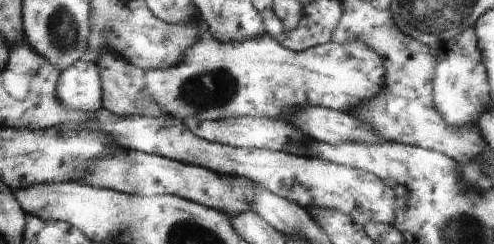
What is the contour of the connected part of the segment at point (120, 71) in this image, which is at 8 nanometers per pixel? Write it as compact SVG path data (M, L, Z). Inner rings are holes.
M103 50L95 61L102 80L102 107L118 116L153 116L168 118L159 111L146 90L146 71L123 61L118 53Z

